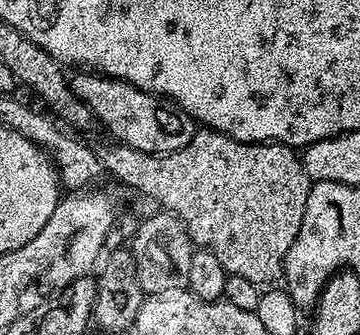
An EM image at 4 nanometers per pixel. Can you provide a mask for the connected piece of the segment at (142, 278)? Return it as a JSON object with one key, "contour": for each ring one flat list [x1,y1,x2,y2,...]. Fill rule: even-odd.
{"contour":[[165,211,154,213,156,214,141,220,128,246,128,250,134,257,139,287,147,296,164,295,166,292,183,290,189,281,190,260,195,251,188,231,176,215]]}

